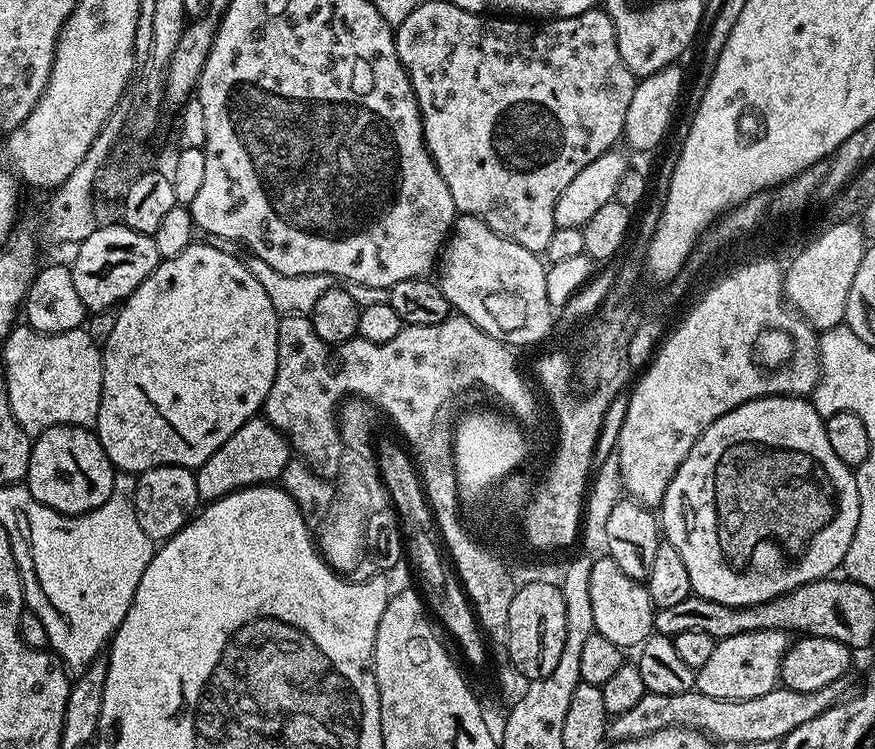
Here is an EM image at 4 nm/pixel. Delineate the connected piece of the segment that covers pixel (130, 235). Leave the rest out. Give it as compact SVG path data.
M123 222L101 223L92 234L75 249L76 257L70 260L74 287L89 313L106 312L124 303L148 275L161 262L155 235L147 236L132 230Z

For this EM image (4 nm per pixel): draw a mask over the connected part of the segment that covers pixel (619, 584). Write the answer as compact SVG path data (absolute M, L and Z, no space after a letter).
M600 554L592 560L590 570L590 603L594 613L595 632L614 642L622 650L639 649L640 645L653 635L652 623L657 607L652 603L647 587L641 581L630 578L618 567L618 562L607 554Z

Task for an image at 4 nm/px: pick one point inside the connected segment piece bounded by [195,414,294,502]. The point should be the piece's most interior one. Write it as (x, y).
(256, 453)

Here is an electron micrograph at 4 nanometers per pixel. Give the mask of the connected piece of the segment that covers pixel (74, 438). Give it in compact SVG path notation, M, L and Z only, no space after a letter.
M59 424L47 428L32 440L26 486L42 506L67 516L82 516L102 506L110 498L118 472L112 467L102 442L91 427Z

